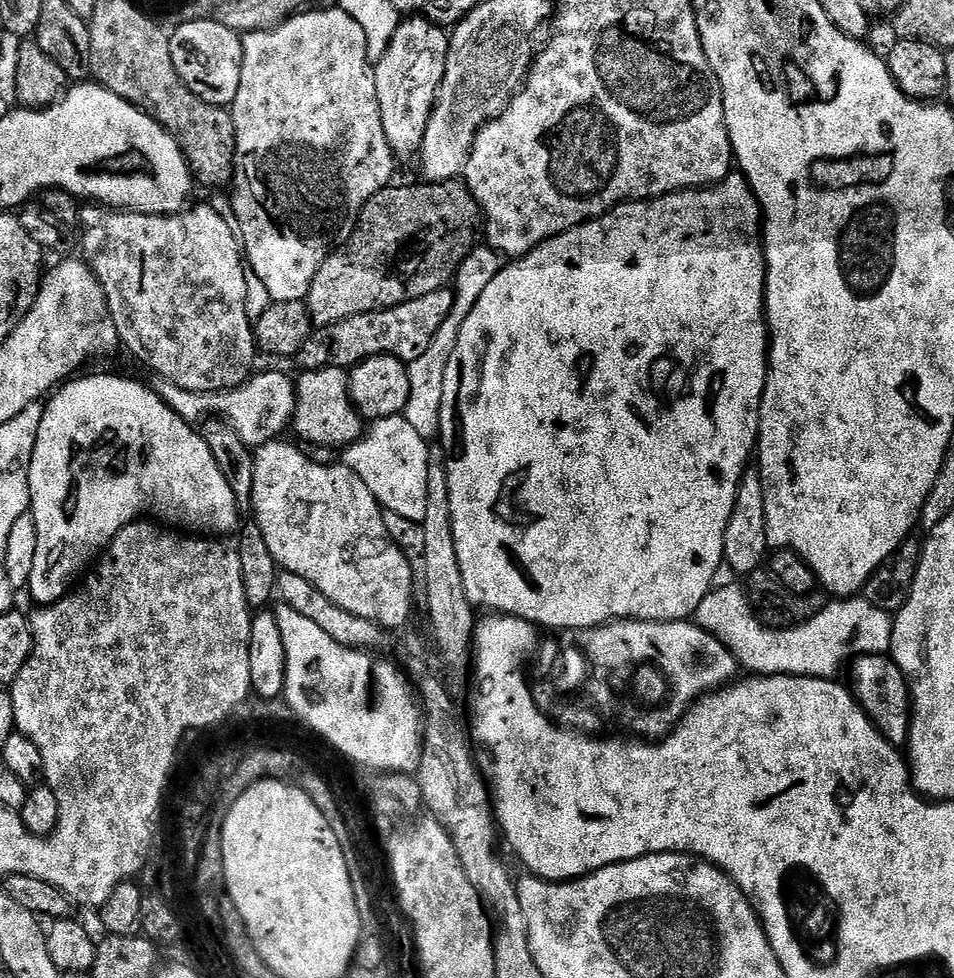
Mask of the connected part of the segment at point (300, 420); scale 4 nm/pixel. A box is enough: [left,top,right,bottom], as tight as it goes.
[291,368,366,446]

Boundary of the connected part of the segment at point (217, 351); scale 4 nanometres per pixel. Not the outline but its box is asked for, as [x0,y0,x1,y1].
[79,204,258,392]

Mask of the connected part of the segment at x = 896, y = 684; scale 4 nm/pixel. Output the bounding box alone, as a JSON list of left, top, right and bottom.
[850,654,912,746]

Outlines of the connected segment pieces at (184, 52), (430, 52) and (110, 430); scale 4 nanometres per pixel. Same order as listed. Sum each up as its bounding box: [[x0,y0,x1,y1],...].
[[168,18,244,106],[375,18,449,160],[26,376,242,606]]

